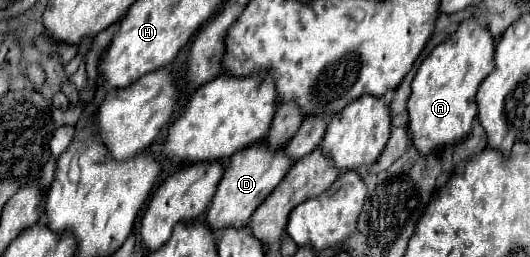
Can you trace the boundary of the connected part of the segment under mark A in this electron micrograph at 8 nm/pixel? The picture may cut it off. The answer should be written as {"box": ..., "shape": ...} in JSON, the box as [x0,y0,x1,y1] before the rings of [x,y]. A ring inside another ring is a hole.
{"box":[408,17,492,155],"shape":[[[474,17],[460,23],[458,31],[452,33],[444,43],[436,45],[422,61],[412,81],[412,95],[408,99],[408,133],[414,147],[422,155],[428,155],[442,145],[456,145],[470,133],[472,121],[476,117],[474,95],[492,67],[492,35]]]}

